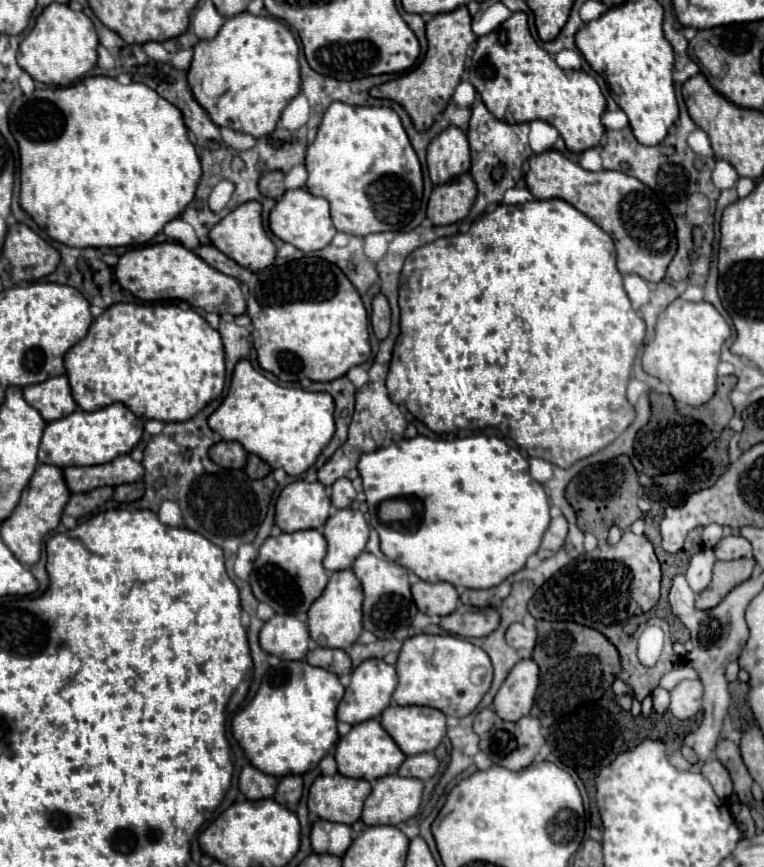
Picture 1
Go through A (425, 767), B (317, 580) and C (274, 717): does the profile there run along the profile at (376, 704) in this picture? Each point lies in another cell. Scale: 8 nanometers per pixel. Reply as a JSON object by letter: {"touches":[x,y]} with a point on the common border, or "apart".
{"A":"apart","B":"apart","C":{"touches":[338,704]}}

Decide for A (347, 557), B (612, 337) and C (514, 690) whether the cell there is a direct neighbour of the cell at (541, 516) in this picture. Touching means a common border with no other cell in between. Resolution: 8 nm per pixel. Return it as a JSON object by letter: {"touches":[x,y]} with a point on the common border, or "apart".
{"A":{"touches":[367,519]},"B":{"touches":[502,437]},"C":"apart"}

